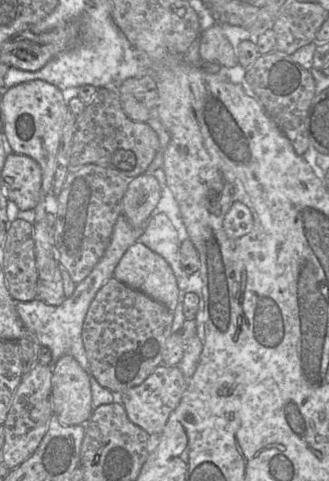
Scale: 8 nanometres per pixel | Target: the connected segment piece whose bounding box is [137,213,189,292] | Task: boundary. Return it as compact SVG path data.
M158 213L148 220L144 233L137 240L153 252L162 256L172 268L180 292L189 284L189 276L183 271L179 259L180 239L171 220Z

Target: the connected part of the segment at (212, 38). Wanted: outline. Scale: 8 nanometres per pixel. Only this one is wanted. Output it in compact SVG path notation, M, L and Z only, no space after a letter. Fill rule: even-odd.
M217 22L201 32L199 56L203 64L217 63L224 67L233 67L238 64L235 48L226 38L221 25Z

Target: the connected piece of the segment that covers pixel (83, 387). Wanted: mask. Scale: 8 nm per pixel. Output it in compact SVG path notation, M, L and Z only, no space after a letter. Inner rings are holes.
M70 355L60 357L52 373L52 413L64 426L85 425L93 411L87 373Z

